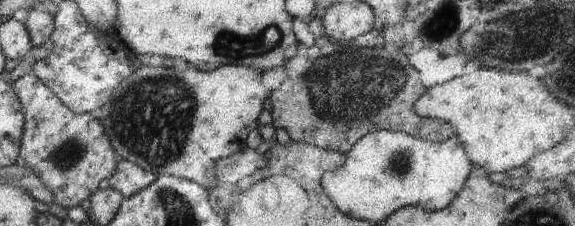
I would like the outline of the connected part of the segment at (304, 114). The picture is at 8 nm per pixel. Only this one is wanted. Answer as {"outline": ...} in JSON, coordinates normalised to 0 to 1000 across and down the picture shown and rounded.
{"outline":[[[558,159],[550,168],[544,208],[518,199],[496,292],[504,345],[489,394],[471,420],[478,456],[473,496],[478,553],[485,571],[496,571],[513,628],[602,681],[635,593],[659,575],[701,584],[748,628],[769,628],[793,597],[791,566],[783,544],[734,522],[722,500],[722,447],[743,403],[743,389],[736,385],[729,323],[718,305],[708,243],[701,235],[673,235],[663,212],[635,217],[602,186],[579,186],[572,164]]]}

